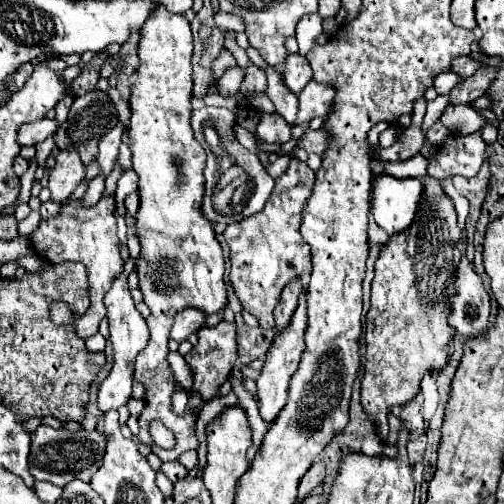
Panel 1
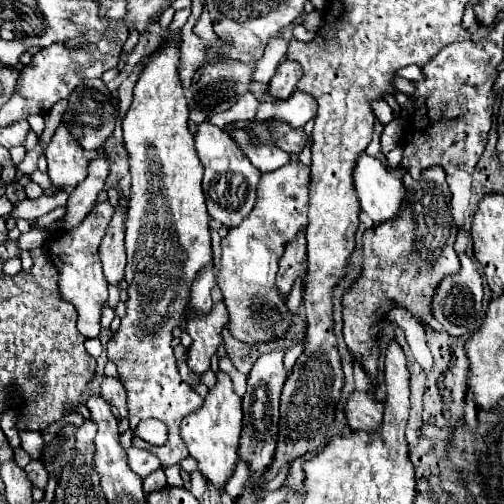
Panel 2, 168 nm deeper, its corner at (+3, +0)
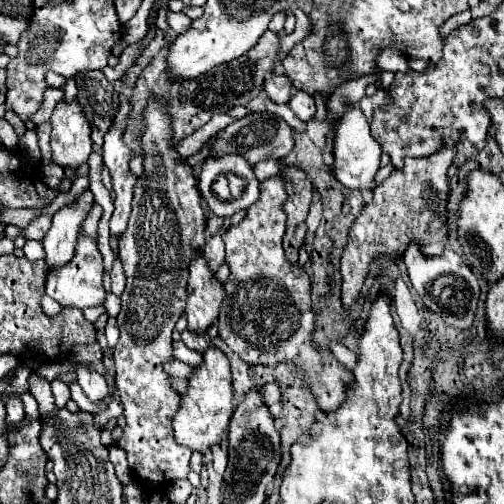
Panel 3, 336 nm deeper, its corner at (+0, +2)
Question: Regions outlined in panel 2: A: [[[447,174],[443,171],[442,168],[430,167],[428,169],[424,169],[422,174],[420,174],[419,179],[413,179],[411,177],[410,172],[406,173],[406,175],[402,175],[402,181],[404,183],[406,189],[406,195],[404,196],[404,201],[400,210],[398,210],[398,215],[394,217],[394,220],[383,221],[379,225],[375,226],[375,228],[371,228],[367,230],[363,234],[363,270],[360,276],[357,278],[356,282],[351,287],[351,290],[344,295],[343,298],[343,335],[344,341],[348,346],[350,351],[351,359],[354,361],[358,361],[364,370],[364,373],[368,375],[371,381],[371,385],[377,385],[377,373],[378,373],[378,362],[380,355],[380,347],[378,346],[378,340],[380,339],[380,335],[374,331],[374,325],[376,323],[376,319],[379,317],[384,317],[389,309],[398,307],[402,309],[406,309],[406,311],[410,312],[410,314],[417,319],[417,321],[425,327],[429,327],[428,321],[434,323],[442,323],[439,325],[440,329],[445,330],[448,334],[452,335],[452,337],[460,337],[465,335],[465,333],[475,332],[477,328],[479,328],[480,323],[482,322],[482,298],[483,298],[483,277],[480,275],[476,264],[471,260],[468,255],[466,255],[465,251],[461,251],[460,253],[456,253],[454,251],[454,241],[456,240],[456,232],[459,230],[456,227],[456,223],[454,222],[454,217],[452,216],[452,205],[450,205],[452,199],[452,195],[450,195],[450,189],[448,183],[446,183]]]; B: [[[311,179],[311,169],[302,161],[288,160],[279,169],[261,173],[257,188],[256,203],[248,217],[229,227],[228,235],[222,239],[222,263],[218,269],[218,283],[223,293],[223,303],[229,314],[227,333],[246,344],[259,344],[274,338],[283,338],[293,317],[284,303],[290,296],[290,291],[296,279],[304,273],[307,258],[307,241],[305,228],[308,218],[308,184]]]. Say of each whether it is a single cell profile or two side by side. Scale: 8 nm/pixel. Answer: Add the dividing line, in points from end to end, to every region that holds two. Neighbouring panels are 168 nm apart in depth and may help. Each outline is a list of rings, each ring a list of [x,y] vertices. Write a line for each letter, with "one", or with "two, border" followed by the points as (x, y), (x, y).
A: two, border (457, 254), (460, 268), (437, 284), (430, 299), (430, 308), (435, 320)
B: two, border (303, 231), (285, 245), (283, 253), (279, 258), (274, 283), (283, 301)

